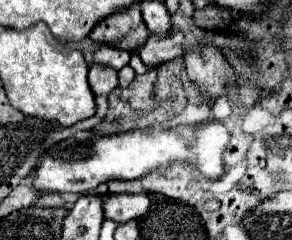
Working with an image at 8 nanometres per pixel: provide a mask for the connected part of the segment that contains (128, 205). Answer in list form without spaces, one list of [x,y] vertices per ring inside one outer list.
[[[117,194],[105,198],[105,218],[111,218],[119,224],[129,222],[133,218],[141,218],[151,206],[149,194]]]

